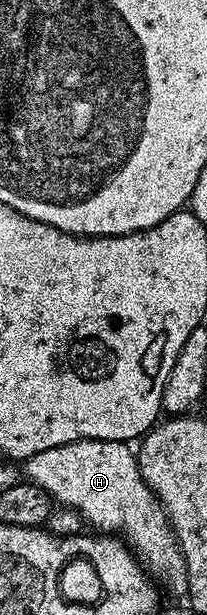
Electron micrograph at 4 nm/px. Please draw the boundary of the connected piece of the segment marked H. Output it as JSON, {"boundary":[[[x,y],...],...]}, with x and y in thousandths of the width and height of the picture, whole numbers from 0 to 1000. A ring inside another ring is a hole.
{"boundary":[[[401,714],[319,724],[280,724],[261,730],[222,730],[164,743],[145,743],[111,754],[130,784],[198,792],[227,805],[295,826],[348,826],[386,836],[430,859],[469,865],[575,873],[618,885],[623,896],[652,902],[681,922],[763,945],[768,953],[797,963],[831,967],[903,969],[908,933],[899,932],[899,912],[831,865],[831,855],[812,850],[812,837],[792,823],[758,811],[754,803],[705,789],[705,782],[676,767],[676,748],[662,735],[638,733],[614,719],[512,717],[507,714]]]}

